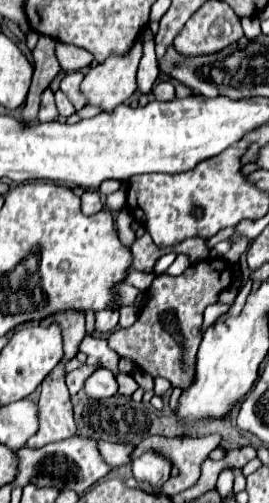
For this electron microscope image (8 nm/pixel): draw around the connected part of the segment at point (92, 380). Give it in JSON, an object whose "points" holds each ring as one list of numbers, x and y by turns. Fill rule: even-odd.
{"points":[[96,369,88,379,86,379,86,393,92,399,104,399,112,397,118,391,118,383,114,375,108,369]]}

